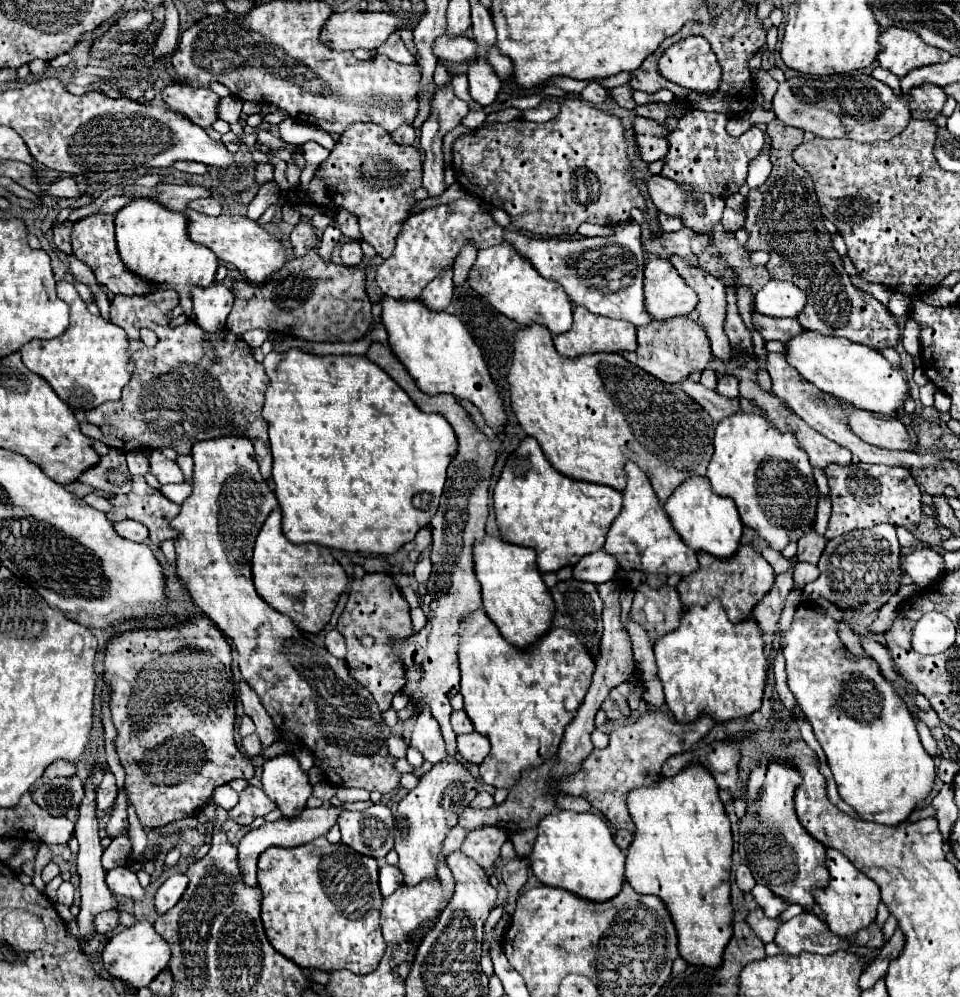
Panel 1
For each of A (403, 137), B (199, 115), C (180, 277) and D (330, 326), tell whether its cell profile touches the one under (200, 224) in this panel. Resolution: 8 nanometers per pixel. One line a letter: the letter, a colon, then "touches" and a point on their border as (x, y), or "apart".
A: apart
B: apart
C: touches (199, 242)
D: touches (269, 277)

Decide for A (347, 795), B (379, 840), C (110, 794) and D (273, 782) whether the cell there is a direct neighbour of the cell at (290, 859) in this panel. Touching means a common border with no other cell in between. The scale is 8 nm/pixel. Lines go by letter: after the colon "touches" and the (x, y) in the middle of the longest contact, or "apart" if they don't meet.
A: apart
B: touches (359, 852)
C: apart
D: apart

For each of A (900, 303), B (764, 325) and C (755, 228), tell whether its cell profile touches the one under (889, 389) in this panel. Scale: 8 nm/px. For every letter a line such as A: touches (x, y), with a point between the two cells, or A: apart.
A: apart
B: touches (795, 336)
C: touches (845, 338)

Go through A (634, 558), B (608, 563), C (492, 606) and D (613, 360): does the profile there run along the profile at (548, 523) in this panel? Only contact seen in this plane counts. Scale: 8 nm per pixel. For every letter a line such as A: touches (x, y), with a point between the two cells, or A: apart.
A: touches (613, 520)
B: touches (586, 554)
C: touches (522, 546)
D: touches (565, 474)

